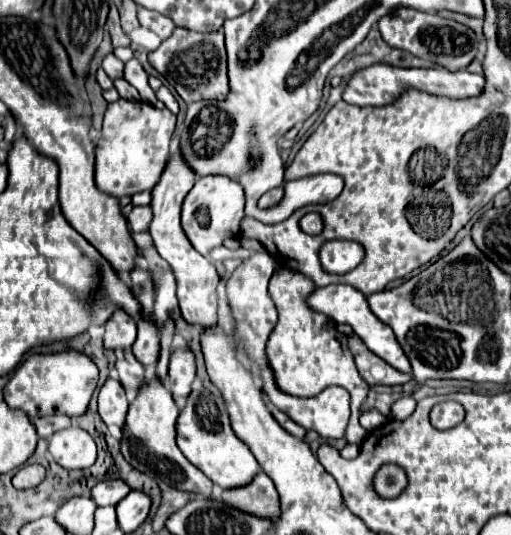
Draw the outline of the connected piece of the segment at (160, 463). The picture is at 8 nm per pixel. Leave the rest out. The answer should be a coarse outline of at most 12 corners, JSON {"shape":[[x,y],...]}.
{"shape":[[155,377],[129,405],[121,453],[179,491],[213,481],[177,447],[179,409]]}

